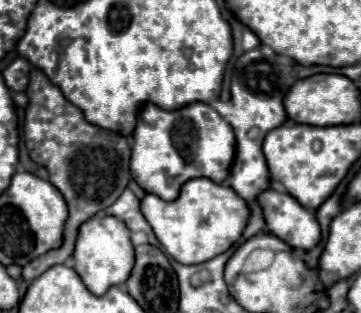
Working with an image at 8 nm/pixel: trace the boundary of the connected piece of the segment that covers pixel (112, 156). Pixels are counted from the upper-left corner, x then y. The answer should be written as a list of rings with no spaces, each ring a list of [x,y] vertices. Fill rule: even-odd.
[[[34,68],[30,74],[26,94],[30,98],[24,122],[26,148],[30,152],[30,158],[50,172],[50,182],[62,192],[70,210],[64,230],[64,244],[52,252],[46,252],[44,256],[38,256],[22,268],[20,280],[34,280],[50,266],[64,264],[64,260],[74,252],[78,228],[88,218],[100,214],[104,208],[116,202],[130,180],[130,146],[124,136],[86,122],[82,110],[68,102],[62,96],[60,88],[56,88],[38,68]]]

